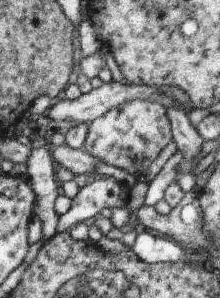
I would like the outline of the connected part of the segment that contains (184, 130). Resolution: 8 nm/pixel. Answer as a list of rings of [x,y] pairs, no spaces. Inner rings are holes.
[[[168,106],[166,108],[166,116],[170,120],[170,140],[178,146],[178,150],[184,154],[184,160],[194,158],[200,152],[200,146],[204,142],[204,138],[198,134],[196,128],[190,126],[188,122],[188,114],[186,110],[182,110],[180,106]]]

